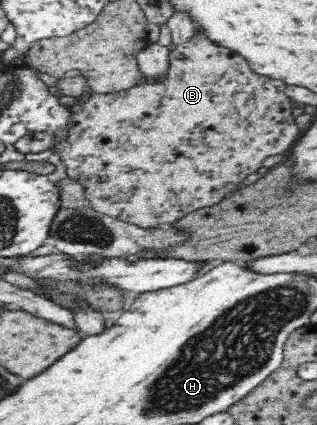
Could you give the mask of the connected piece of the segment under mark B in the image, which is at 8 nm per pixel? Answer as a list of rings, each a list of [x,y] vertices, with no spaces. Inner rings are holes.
[[[195,31],[191,41],[175,45],[175,49],[170,52],[169,69],[167,69],[165,75],[161,75],[157,79],[142,79],[140,82],[135,83],[133,87],[125,88],[122,91],[95,94],[85,105],[82,105],[83,109],[79,113],[70,115],[65,138],[61,139],[57,134],[52,134],[51,132],[36,132],[19,140],[16,143],[16,148],[23,154],[37,154],[45,150],[53,150],[56,155],[60,156],[62,163],[65,165],[66,175],[77,181],[80,186],[83,186],[83,194],[85,194],[85,198],[87,198],[91,208],[109,217],[137,225],[142,229],[155,229],[171,225],[192,211],[219,203],[229,196],[229,193],[234,194],[249,175],[255,174],[255,171],[263,167],[263,161],[267,157],[283,153],[283,151],[289,151],[291,145],[301,137],[301,129],[297,127],[295,117],[291,113],[291,109],[293,109],[291,103],[293,101],[285,95],[285,83],[253,73],[243,55],[239,55],[235,51],[229,51],[227,47],[217,45],[211,39],[207,39],[201,31]],[[129,131],[145,133],[147,135],[145,143],[135,145],[135,147],[129,145],[129,149],[125,145],[121,147],[117,143],[117,137],[123,137]]]

